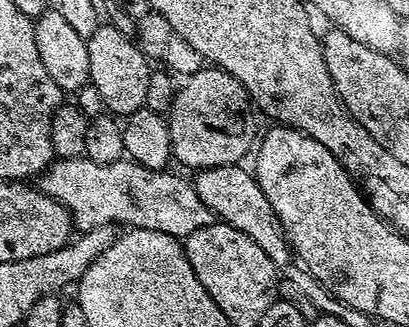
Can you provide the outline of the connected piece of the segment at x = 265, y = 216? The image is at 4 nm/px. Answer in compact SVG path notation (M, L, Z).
M241 164L214 166L203 168L195 175L197 177L195 176L192 182L196 191L215 216L218 216L223 222L234 225L240 232L246 233L262 246L277 268L286 271L295 264L295 250L285 233L281 219L273 209L273 205L270 204L265 191L261 189L255 174L249 168L247 170Z

